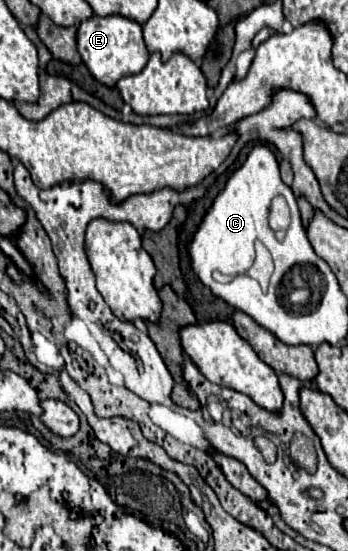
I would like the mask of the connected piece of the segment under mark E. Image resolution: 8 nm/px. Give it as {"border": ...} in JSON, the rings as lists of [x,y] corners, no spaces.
{"border":[[[92,16],[84,20],[78,28],[78,52],[82,62],[88,66],[90,74],[104,86],[116,86],[116,82],[124,76],[132,76],[144,70],[148,64],[148,48],[142,40],[142,26],[124,16]]]}

